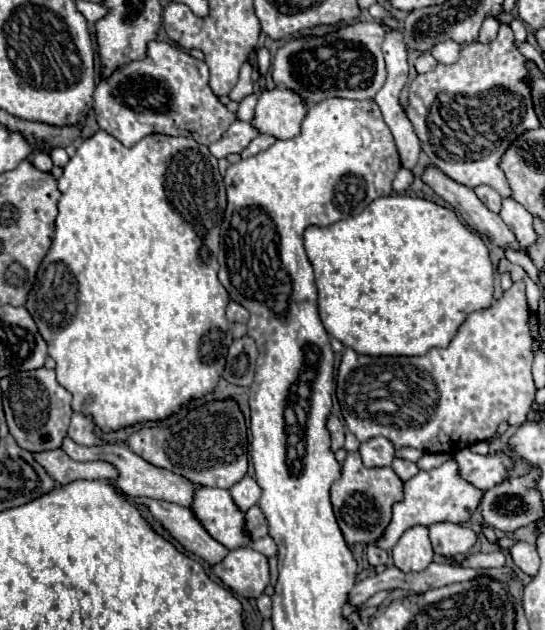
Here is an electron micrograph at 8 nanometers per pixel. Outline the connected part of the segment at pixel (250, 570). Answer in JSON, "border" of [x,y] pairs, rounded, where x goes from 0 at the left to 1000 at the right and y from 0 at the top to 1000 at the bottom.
{"border":[[[457,867],[424,873],[406,895],[391,898],[391,908],[417,933],[450,949],[475,949],[497,917],[490,883]]]}

